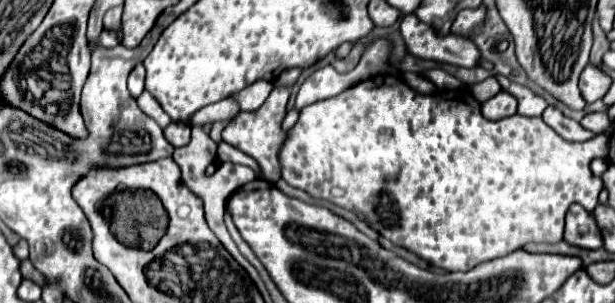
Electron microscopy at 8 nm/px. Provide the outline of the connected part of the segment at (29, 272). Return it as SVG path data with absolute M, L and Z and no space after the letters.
M23 260L23 262L21 262L21 274L23 274L23 278L29 278L29 280L33 280L33 282L39 284L39 286L45 284L45 278L31 266L29 260Z

